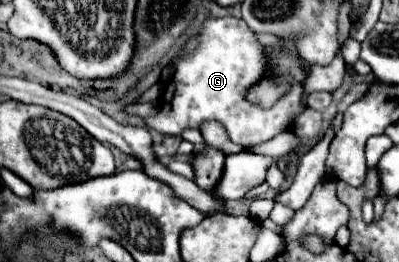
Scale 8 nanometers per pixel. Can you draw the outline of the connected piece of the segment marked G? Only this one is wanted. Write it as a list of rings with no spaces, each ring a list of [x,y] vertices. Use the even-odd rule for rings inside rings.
[[[221,17],[205,21],[201,35],[195,41],[191,37],[177,59],[177,71],[165,85],[161,97],[161,111],[155,117],[145,119],[145,125],[159,133],[181,137],[189,127],[199,129],[205,121],[219,121],[233,143],[249,149],[285,131],[305,109],[301,103],[303,85],[299,83],[291,85],[291,89],[269,109],[257,107],[247,99],[247,91],[269,77],[271,59],[243,19]]]

